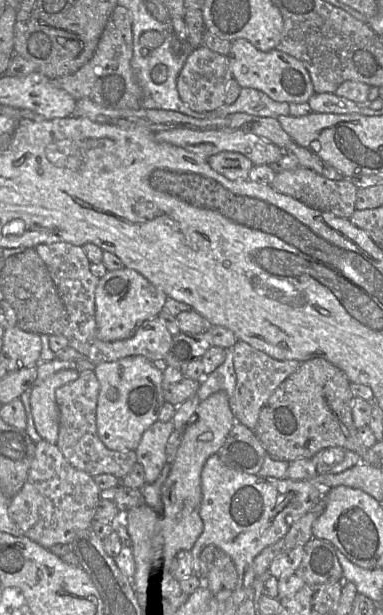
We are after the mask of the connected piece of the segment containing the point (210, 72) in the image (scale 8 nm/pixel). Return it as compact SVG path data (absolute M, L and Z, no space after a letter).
M202 45L192 49L177 79L181 100L196 112L211 112L225 104L226 90L233 79L228 56Z

